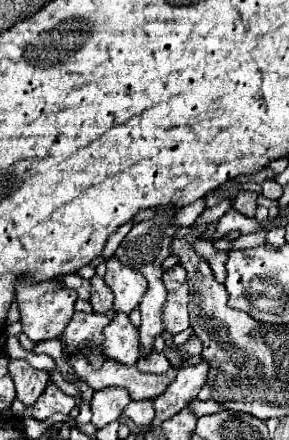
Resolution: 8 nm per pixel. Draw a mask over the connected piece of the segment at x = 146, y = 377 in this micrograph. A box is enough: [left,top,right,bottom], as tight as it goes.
[68,352,180,400]

